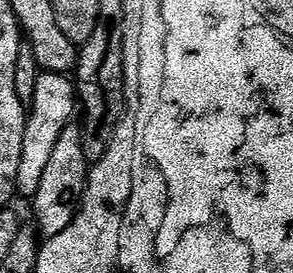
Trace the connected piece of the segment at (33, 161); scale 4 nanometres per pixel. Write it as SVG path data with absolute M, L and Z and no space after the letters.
M41 72L34 88L34 99L27 110L28 122L26 123L26 135L22 139L22 163L18 167L18 179L16 180L17 194L22 198L35 197L38 186L42 183L42 175L50 160L50 154L54 151L62 131L73 124L74 116L78 113L78 98L76 95L76 82L66 73Z

